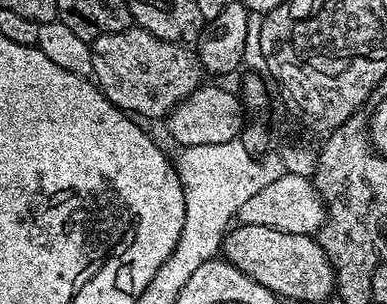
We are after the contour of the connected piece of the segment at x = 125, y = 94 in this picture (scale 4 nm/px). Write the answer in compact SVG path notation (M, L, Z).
M140 27L99 35L91 43L91 63L91 77L101 94L138 118L168 118L180 101L203 84L201 61L192 48L159 39Z

